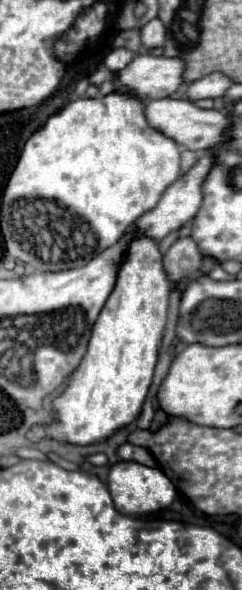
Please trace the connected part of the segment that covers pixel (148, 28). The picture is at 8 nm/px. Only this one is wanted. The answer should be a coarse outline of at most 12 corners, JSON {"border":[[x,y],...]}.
{"border":[[159,18],[141,28],[145,48],[157,48],[165,42],[165,26]]}

